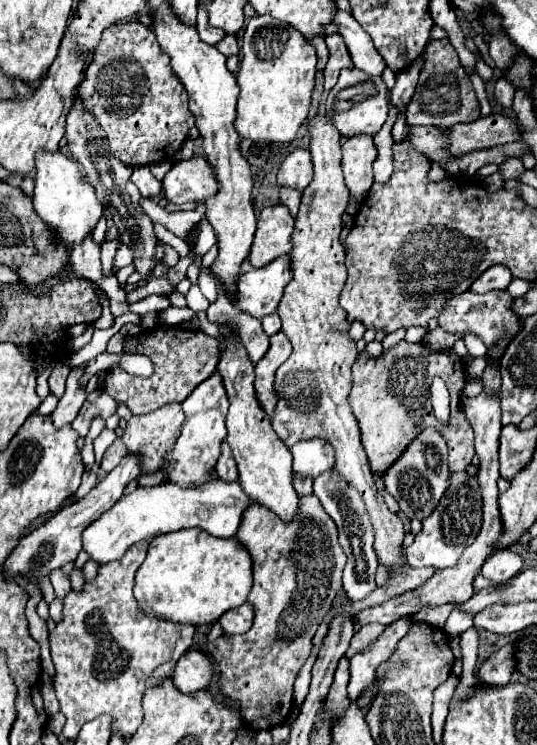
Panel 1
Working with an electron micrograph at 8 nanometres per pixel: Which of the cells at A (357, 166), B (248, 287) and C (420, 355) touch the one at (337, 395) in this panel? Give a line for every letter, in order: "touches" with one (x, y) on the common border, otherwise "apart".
A: touches (343, 174)
B: touches (288, 282)
C: touches (356, 418)

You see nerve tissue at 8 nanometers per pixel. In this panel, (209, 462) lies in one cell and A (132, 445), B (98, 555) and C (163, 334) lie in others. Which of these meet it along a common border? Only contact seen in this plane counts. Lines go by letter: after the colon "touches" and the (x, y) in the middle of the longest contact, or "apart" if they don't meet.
A: touches (177, 436)
B: touches (187, 484)
C: touches (196, 386)

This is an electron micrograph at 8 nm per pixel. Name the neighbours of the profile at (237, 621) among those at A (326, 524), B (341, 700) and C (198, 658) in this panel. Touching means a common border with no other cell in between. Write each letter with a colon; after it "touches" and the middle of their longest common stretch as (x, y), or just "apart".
A: touches (250, 625)
B: apart
C: apart

